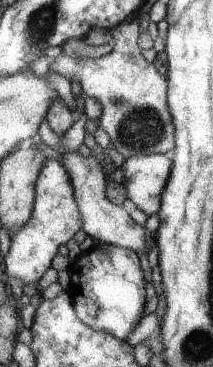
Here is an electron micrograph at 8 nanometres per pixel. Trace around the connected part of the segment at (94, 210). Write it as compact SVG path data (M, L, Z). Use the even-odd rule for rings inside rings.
M61 153L60 162L72 181L74 196L80 216L82 217L82 231L86 236L103 242L113 244L120 248L130 249L136 253L149 253L152 237L143 226L137 225L122 206L111 203L105 195L108 177L105 175L100 163L94 156L82 157L80 153Z

